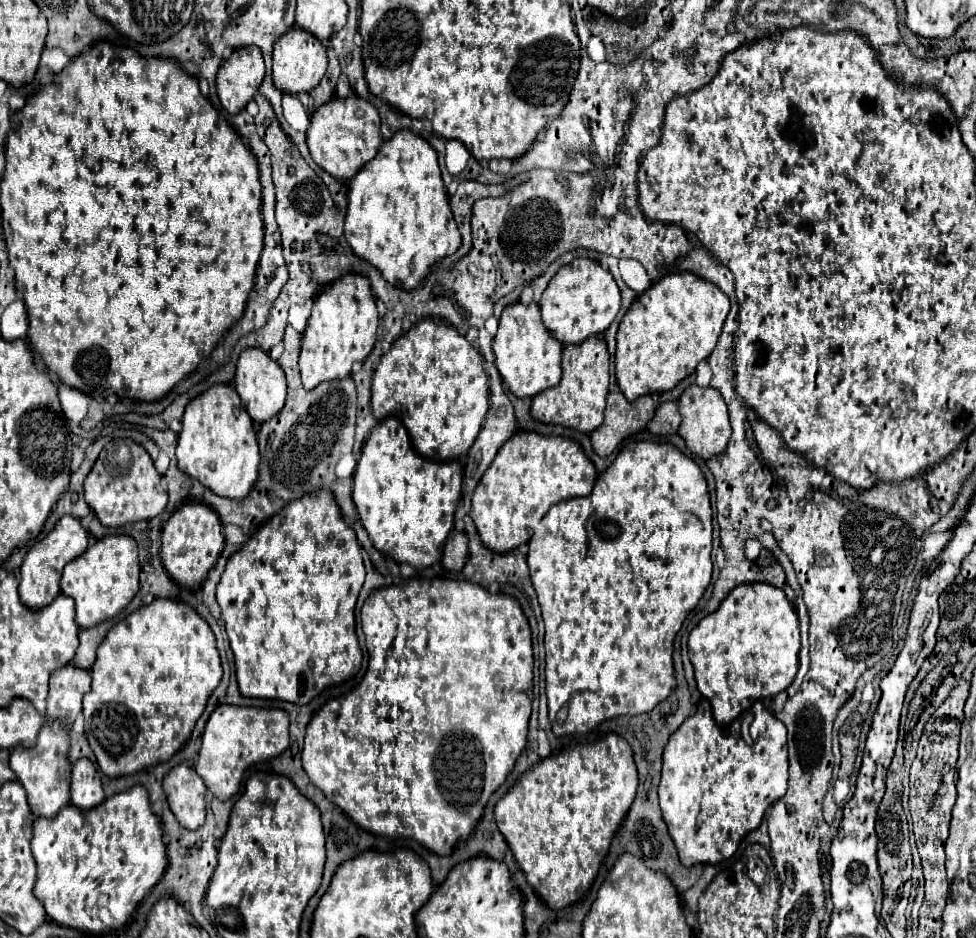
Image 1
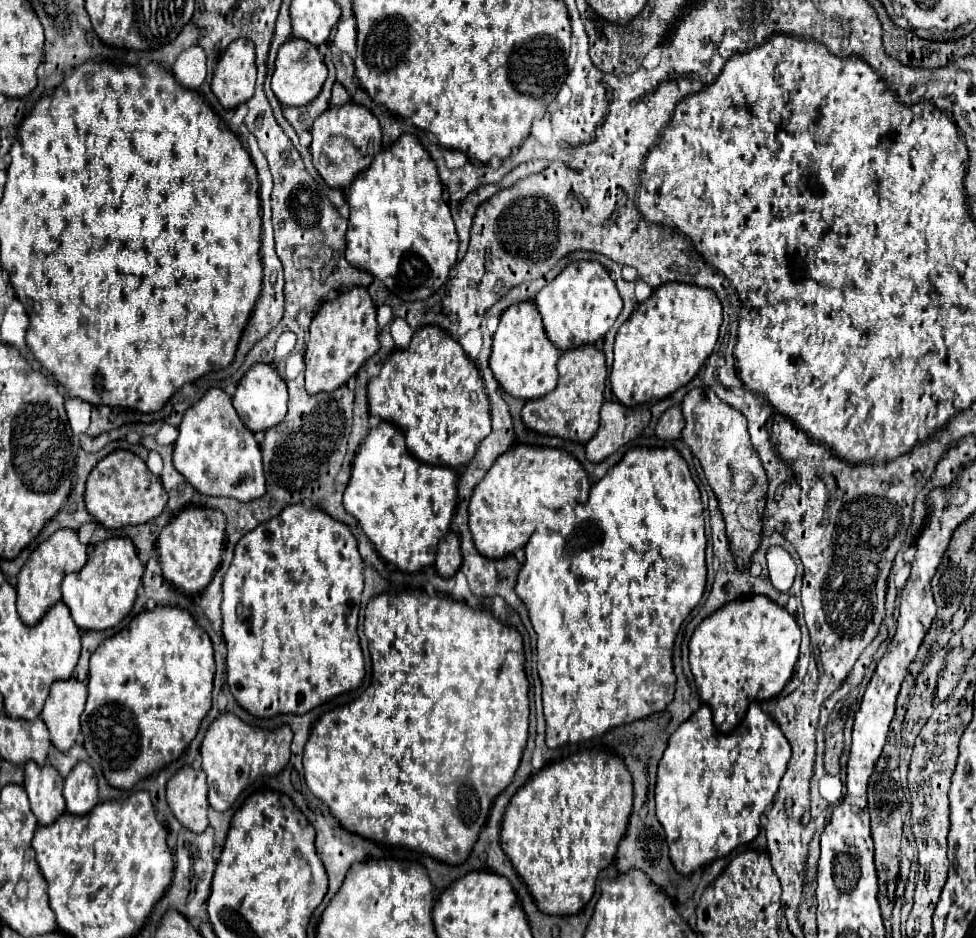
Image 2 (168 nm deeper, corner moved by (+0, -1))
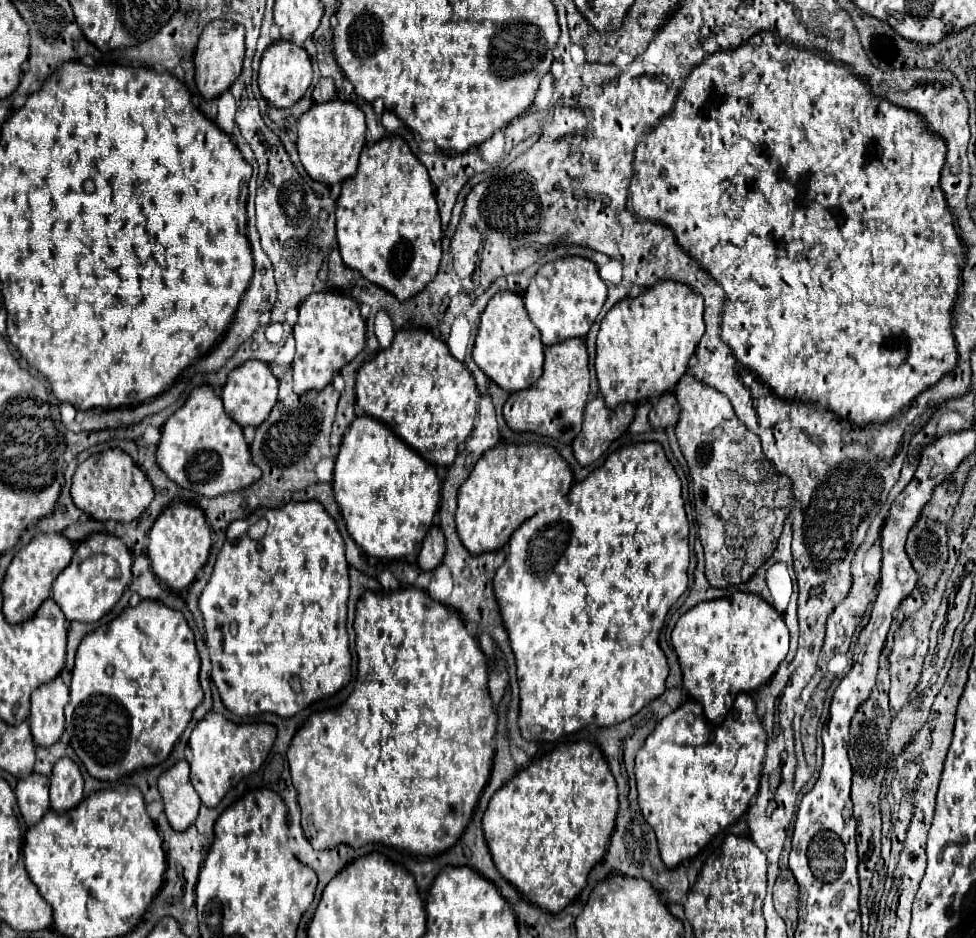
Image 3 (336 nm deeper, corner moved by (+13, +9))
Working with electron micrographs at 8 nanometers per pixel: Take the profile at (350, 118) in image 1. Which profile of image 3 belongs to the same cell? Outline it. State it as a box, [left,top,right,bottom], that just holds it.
[298,100,366,184]

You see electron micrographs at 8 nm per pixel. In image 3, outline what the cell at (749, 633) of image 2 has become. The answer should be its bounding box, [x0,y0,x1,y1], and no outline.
[672,594,788,726]

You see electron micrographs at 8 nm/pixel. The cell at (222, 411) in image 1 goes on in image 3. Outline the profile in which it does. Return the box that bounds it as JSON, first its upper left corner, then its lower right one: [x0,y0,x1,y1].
[156,386,260,496]

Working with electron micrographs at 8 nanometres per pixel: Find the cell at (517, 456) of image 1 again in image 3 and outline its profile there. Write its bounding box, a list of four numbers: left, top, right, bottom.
[456,444,572,554]

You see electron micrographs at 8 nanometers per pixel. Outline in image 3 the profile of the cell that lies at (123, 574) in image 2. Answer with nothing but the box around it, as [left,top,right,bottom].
[52,532,132,622]

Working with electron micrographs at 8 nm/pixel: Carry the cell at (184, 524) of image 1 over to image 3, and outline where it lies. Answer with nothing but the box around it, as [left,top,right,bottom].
[146,502,212,592]

